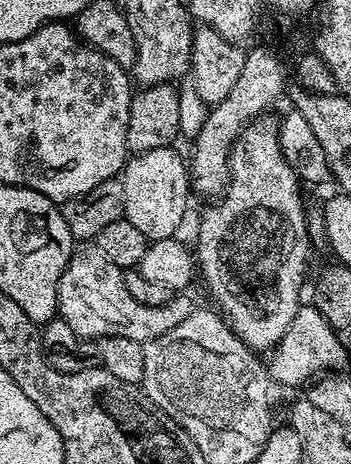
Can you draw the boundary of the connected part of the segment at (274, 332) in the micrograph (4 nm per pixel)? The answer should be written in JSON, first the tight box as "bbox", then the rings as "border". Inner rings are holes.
{"bbox":[196,117,310,353],"border":[[[259,117],[253,123],[249,123],[239,139],[230,150],[230,184],[222,192],[217,201],[211,202],[210,207],[202,215],[202,220],[198,223],[198,251],[196,247],[196,265],[200,270],[200,277],[206,281],[206,287],[210,290],[210,295],[214,298],[213,306],[217,308],[223,319],[229,323],[231,330],[241,337],[246,346],[258,353],[266,353],[273,349],[284,337],[284,333],[290,325],[300,306],[298,298],[302,295],[302,274],[306,271],[306,262],[310,259],[310,227],[306,224],[306,207],[302,204],[302,191],[300,180],[292,165],[284,157],[280,149],[280,123],[277,118]]]}

